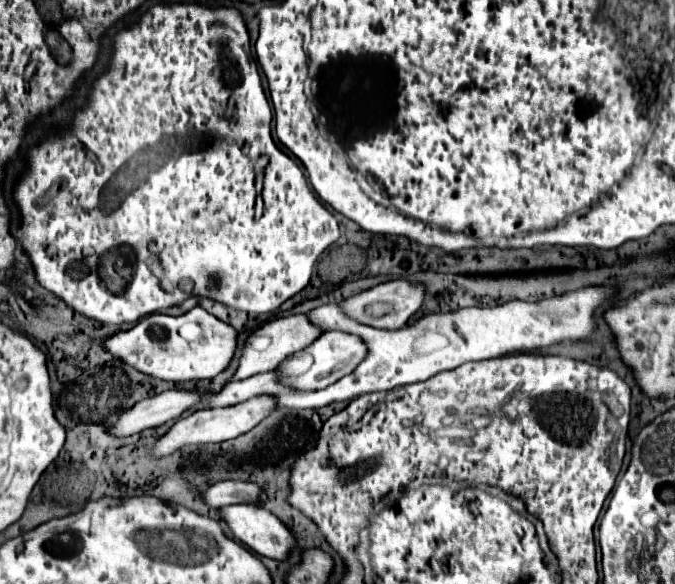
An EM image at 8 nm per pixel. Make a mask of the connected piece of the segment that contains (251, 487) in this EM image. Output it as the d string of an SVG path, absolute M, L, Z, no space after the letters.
M217 482L209 486L205 492L201 492L201 500L205 500L205 504L209 504L211 508L223 508L241 502L253 504L259 500L259 496L259 486L251 482Z

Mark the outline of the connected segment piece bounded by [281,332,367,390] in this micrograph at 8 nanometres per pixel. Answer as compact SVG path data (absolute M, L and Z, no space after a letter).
M323 332L313 344L307 346L307 350L315 358L311 370L305 372L301 378L283 380L281 382L283 386L293 388L293 390L321 390L321 388L337 382L345 374L351 374L357 368L357 364L365 358L367 348L365 348L365 344L359 336L353 336L353 334L347 334L347 332Z

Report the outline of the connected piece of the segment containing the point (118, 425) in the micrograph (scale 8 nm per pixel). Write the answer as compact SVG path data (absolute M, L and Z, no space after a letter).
M165 390L153 398L137 402L133 408L125 410L115 424L107 428L115 438L133 436L141 430L161 426L169 420L177 420L183 410L199 402L203 396L201 390Z

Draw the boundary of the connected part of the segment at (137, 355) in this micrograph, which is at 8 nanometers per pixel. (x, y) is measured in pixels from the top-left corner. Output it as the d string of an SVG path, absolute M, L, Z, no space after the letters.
M193 308L181 316L167 314L151 314L139 320L129 330L121 330L103 342L103 348L123 360L125 364L145 372L153 378L167 382L187 382L187 380L211 380L221 370L227 368L235 354L237 332L207 314L203 308Z

